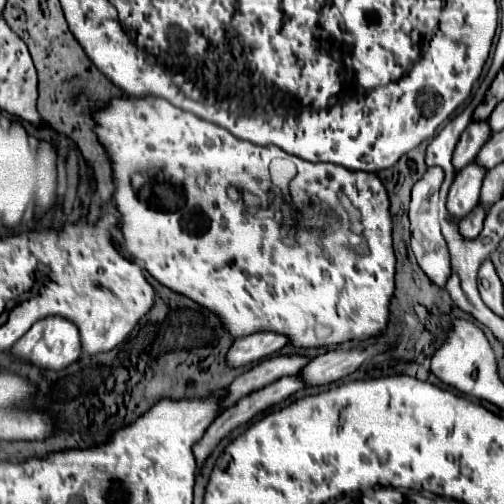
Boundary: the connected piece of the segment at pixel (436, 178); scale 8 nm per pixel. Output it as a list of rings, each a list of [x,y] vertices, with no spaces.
[[[428,167],[428,171],[418,179],[418,183],[412,187],[412,201],[410,201],[410,231],[412,231],[412,241],[410,247],[424,269],[424,273],[440,287],[446,285],[446,279],[450,275],[450,257],[448,257],[448,247],[446,241],[440,233],[440,223],[438,223],[438,191],[444,181],[444,171],[442,167]]]

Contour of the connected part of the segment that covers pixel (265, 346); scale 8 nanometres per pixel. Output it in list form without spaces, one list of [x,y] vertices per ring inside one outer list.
[[[256,331],[252,335],[244,335],[244,339],[236,339],[232,349],[228,351],[228,363],[232,367],[240,367],[260,361],[286,347],[288,341],[290,339],[286,335],[274,331]]]

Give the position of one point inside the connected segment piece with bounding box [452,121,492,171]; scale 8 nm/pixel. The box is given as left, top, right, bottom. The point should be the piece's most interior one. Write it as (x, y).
(477, 133)

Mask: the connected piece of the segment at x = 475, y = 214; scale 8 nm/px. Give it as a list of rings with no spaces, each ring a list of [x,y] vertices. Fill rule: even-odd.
[[[478,203],[478,205],[460,221],[460,233],[462,233],[464,237],[468,237],[468,239],[476,237],[476,235],[482,231],[482,223],[484,223],[486,213],[488,213],[488,209]]]

